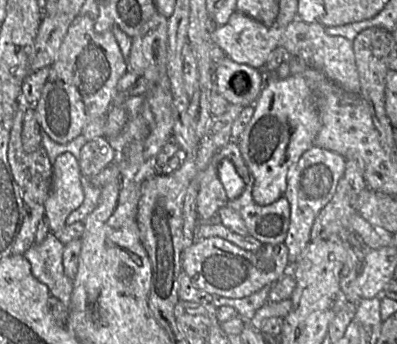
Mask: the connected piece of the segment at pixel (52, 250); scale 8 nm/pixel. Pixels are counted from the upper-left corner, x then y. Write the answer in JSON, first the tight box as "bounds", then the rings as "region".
{"bounds":[24,232,73,305],"region":[[[49,232],[41,243],[31,246],[24,256],[31,264],[32,274],[48,287],[50,295],[68,305],[73,287],[63,269],[64,247],[65,244]]]}

